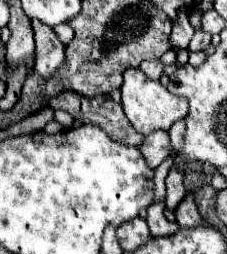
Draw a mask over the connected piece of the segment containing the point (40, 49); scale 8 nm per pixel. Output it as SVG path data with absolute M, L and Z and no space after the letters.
M31 19L31 27L35 33L35 71L43 79L51 79L65 65L65 45L57 39L51 27L41 23L39 19Z

